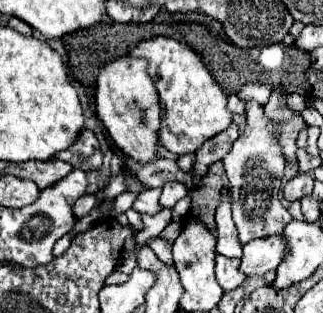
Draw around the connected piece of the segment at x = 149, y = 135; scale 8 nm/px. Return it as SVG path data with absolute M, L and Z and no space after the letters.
M119 57L105 63L97 73L97 91L95 91L95 109L97 117L105 125L109 137L115 145L139 163L151 163L159 159L159 127L161 127L161 107L159 93L153 85L153 79L147 73L145 59Z

